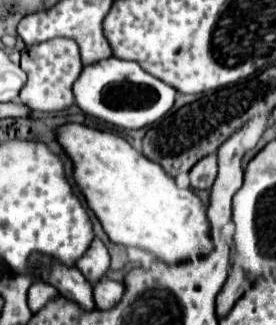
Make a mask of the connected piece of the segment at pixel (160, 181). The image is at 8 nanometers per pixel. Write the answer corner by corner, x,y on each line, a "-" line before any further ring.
66,123
56,129
56,141
70,157
74,167
72,177
88,207
102,223
102,229
106,231
110,241
146,249
164,263
180,263
194,259
196,255
208,255
212,251
212,239
208,235
210,223
202,201
190,189
178,189
174,179
168,177
158,163
152,163
142,153
132,149
132,145
124,137
108,131
90,129
78,123

